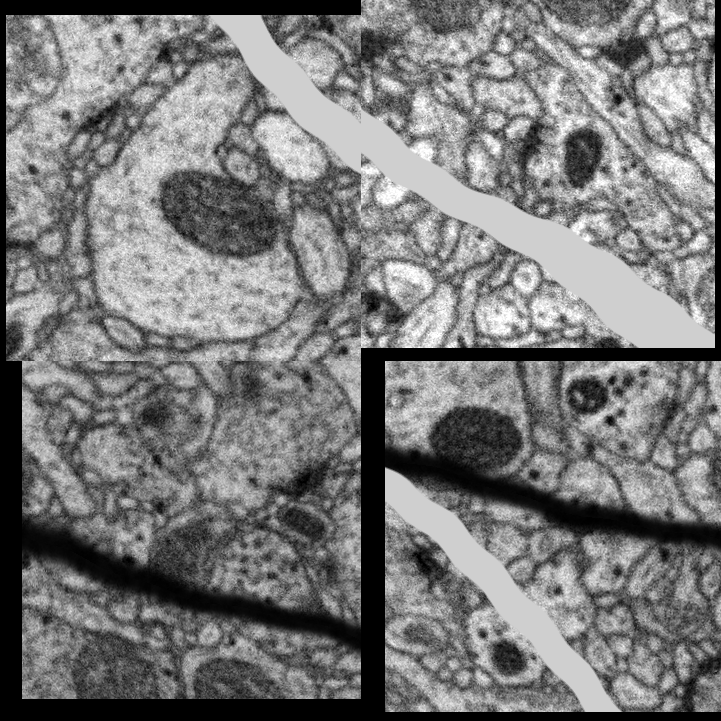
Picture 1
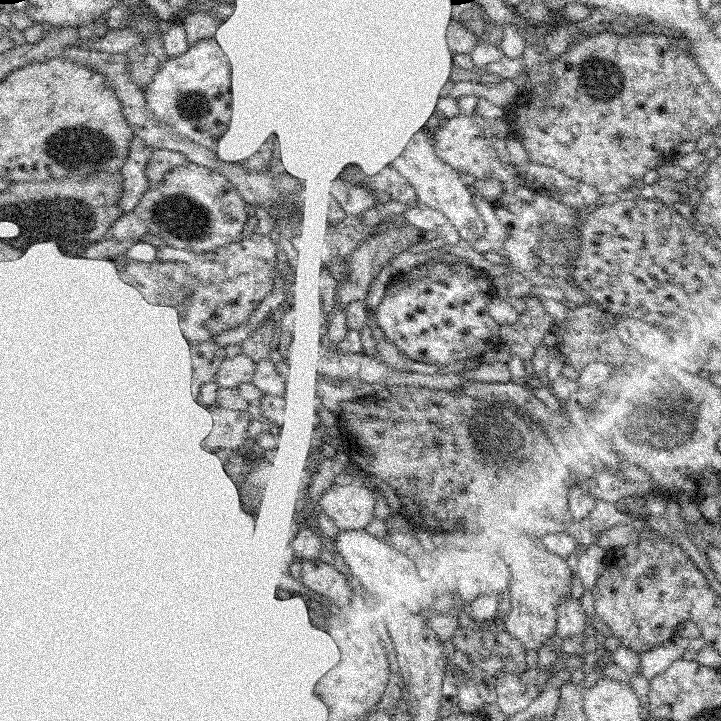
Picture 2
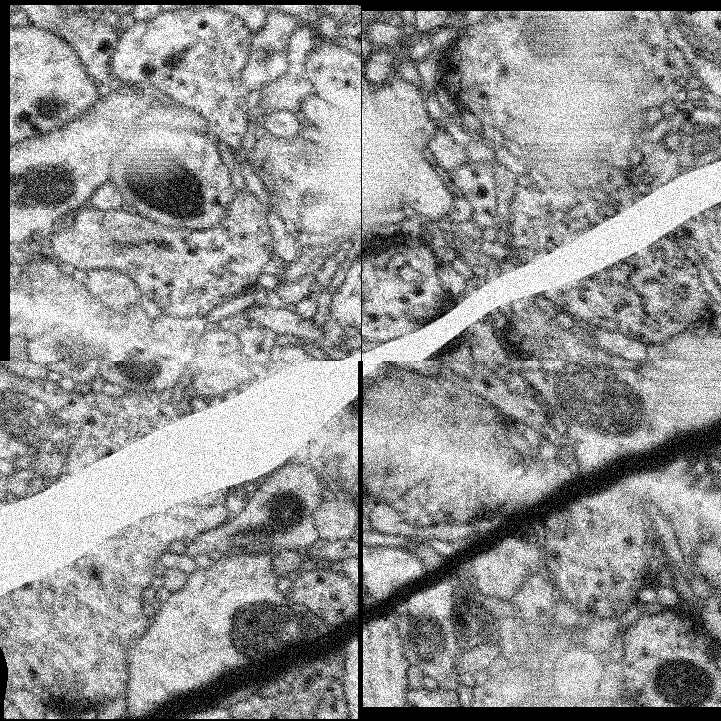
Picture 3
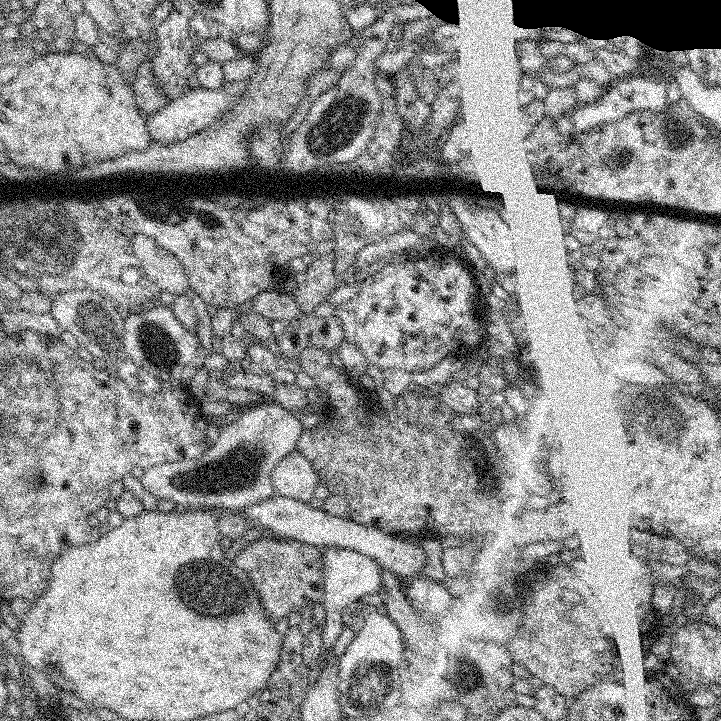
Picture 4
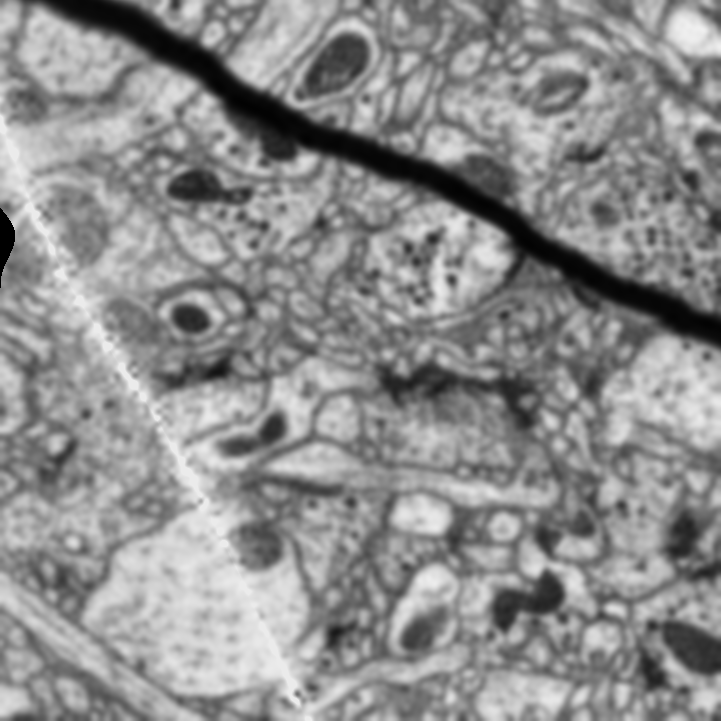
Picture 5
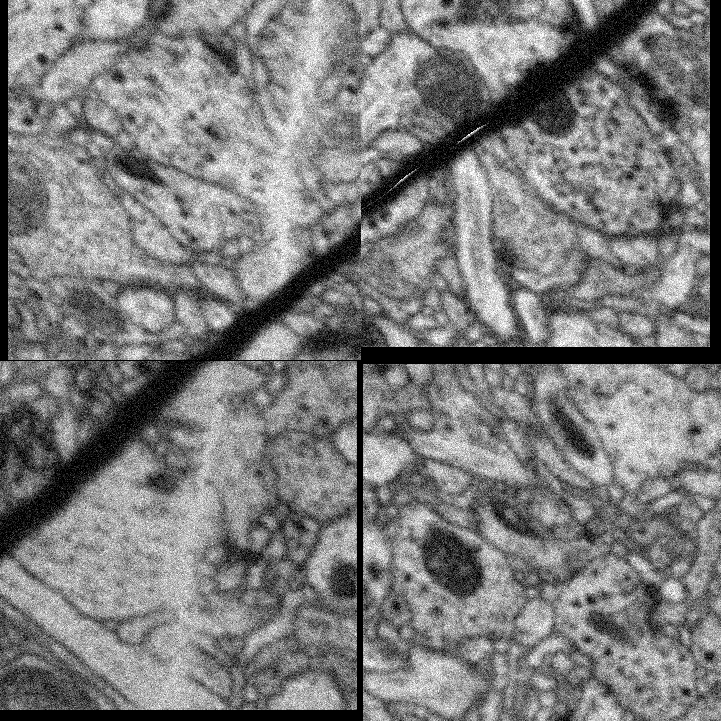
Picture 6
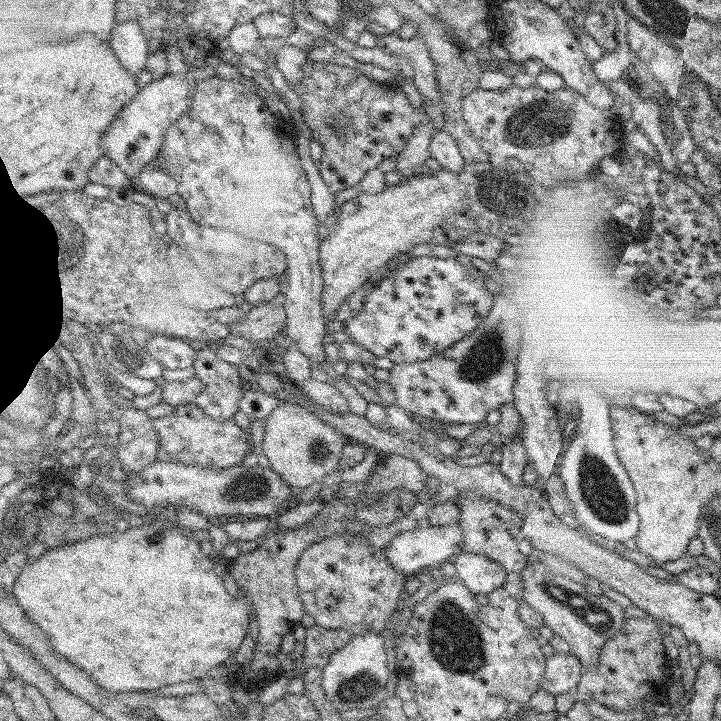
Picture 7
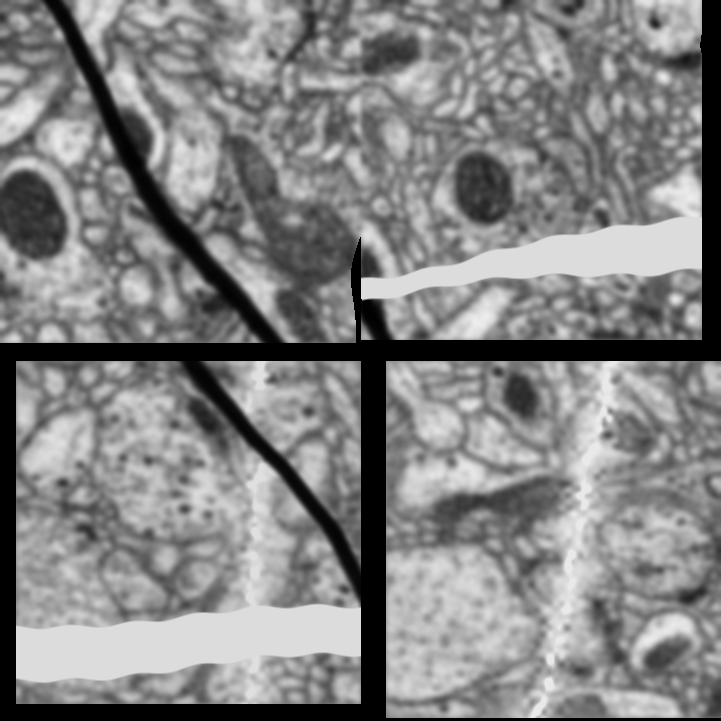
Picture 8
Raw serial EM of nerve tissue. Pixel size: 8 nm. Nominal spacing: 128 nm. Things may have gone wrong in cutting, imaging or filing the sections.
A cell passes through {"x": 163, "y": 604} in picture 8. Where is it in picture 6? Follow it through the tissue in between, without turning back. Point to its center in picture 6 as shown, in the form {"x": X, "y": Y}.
{"x": 152, "y": 233}

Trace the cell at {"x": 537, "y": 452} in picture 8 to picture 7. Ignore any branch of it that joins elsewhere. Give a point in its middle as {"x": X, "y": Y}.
{"x": 196, "y": 438}

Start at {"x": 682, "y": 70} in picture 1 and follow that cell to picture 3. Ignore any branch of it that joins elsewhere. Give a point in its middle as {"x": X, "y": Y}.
{"x": 714, "y": 466}

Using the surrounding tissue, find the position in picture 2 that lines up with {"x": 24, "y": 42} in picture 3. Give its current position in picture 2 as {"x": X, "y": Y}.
{"x": 49, "y": 82}

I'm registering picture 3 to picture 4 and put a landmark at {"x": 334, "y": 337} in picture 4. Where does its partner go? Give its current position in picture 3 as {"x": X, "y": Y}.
{"x": 306, "y": 330}

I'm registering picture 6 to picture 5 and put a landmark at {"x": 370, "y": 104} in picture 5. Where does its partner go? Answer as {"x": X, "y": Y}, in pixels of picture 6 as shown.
{"x": 353, "y": 11}

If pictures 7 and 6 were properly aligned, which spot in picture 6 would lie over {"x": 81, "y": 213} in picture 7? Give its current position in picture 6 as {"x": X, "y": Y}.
{"x": 26, "y": 156}

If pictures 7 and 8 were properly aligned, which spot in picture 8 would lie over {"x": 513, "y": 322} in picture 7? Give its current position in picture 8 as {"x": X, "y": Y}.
{"x": 379, "y": 265}

